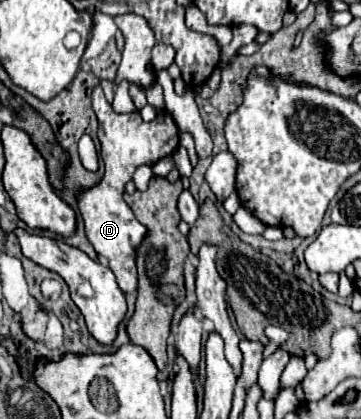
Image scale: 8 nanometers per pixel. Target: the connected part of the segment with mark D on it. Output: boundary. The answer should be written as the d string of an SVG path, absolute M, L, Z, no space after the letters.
M98 85L92 93L92 107L98 117L98 139L102 143L102 157L106 163L106 175L98 185L78 195L78 207L86 225L86 237L96 249L96 253L108 259L108 267L114 271L118 285L124 293L134 293L138 289L136 279L136 249L142 239L146 239L148 229L134 217L132 209L124 201L126 183L132 179L140 165L154 165L156 161L174 153L180 143L180 131L176 133L176 123L170 113L160 113L154 121L142 121L140 113L120 115L106 101L102 87Z

